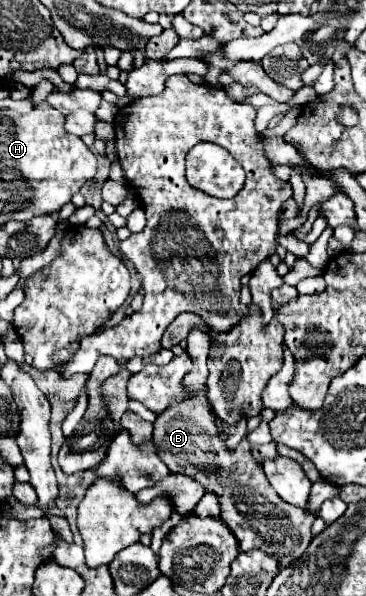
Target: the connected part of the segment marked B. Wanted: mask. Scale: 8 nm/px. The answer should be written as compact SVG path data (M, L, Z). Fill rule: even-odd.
M191 331L187 337L187 355L193 361L193 369L185 375L185 397L179 403L169 405L155 421L153 445L159 459L167 465L169 473L183 473L203 485L207 493L213 493L221 505L221 521L231 529L241 545L241 551L263 549L279 557L279 569L289 565L293 559L303 555L311 543L311 523L315 517L303 513L293 505L285 503L269 485L263 467L253 459L249 439L243 437L237 449L225 449L221 433L217 433L215 415L205 397L207 381L207 355L209 335L203 331ZM253 519L267 519L267 523L253 523Z

